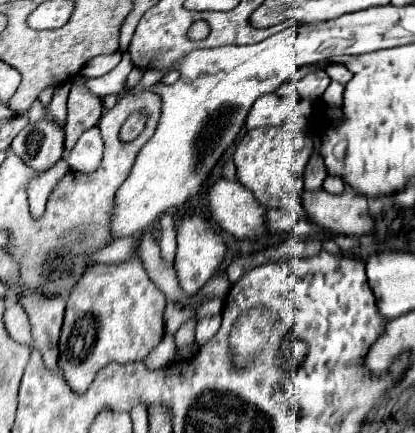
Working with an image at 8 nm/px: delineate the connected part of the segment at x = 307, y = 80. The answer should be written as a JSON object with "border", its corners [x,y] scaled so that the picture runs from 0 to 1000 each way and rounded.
{"border":[[[759,162],[759,166],[745,166],[740,176],[711,185],[711,199],[720,208],[720,217],[730,226],[773,226],[773,217],[788,208],[788,199],[798,194],[798,180],[783,171],[783,162]]]}

